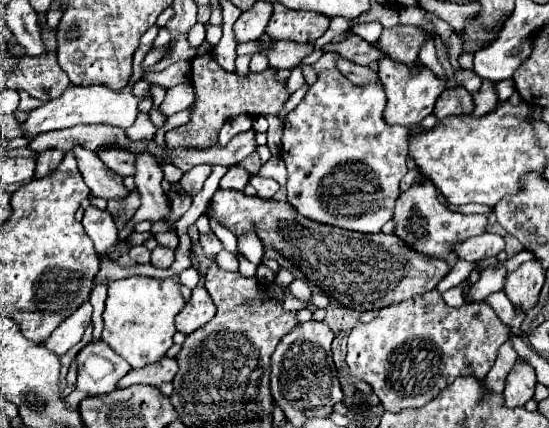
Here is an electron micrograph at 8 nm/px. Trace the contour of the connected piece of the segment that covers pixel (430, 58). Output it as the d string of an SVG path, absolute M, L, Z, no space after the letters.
M433 40L427 41L424 47L422 47L419 53L419 59L421 63L427 67L430 67L430 69L434 71L434 74L437 77L447 80L446 72L437 59L435 44Z

